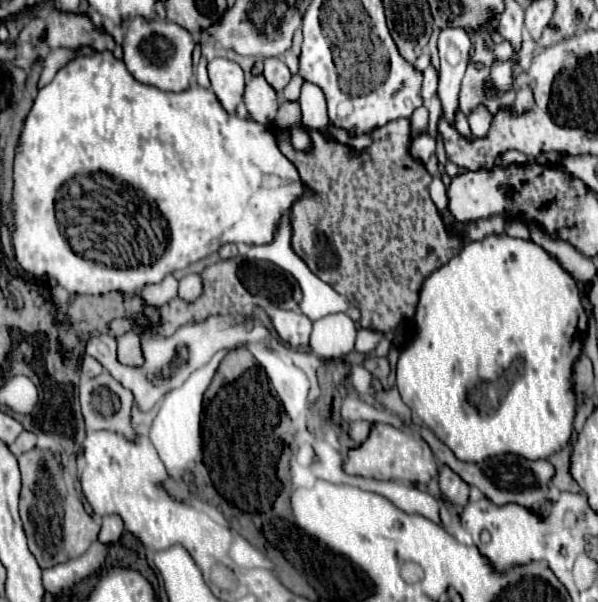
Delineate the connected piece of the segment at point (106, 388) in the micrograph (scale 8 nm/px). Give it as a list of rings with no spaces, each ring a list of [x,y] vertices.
[[[108,371],[100,373],[98,377],[86,379],[80,385],[80,405],[82,405],[82,415],[84,415],[88,429],[116,431],[116,433],[122,433],[130,441],[136,439],[136,431],[134,431],[132,417],[130,417],[130,411],[134,407],[134,395],[128,389],[120,387],[120,383],[116,383],[116,379],[112,379]]]

